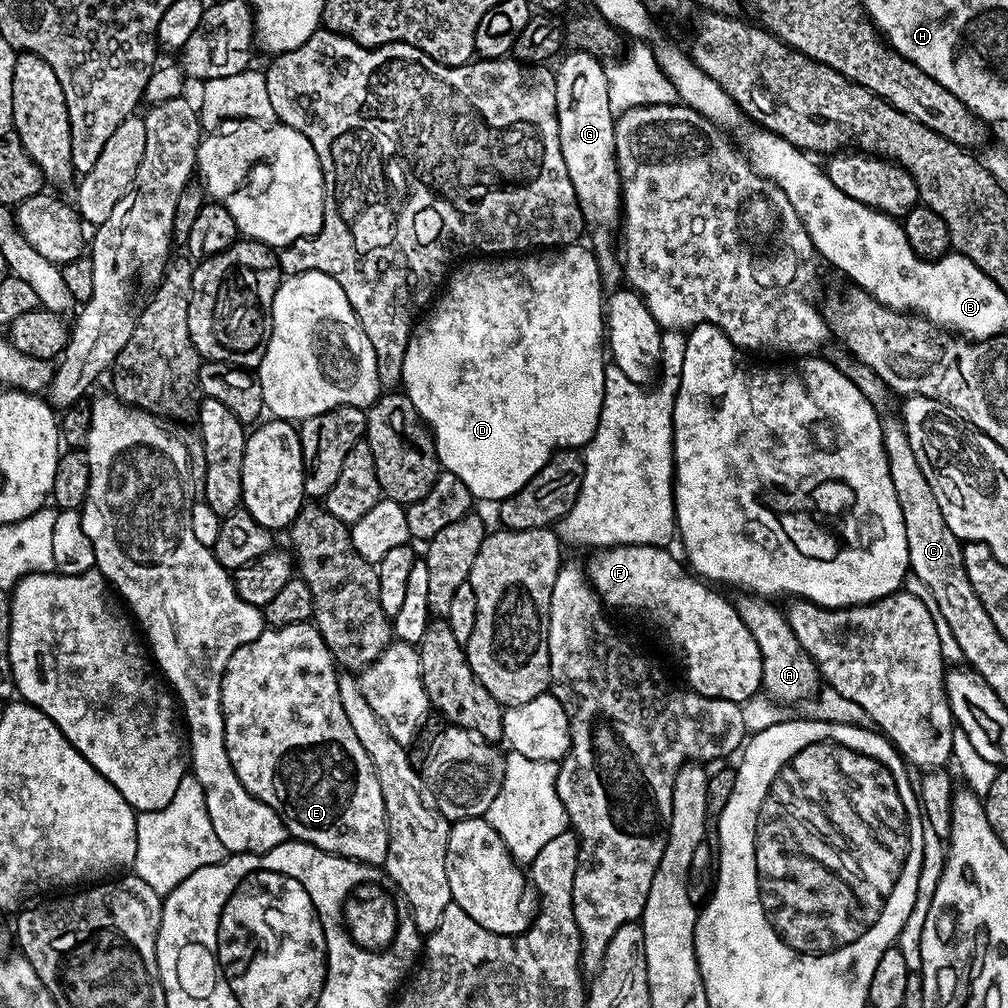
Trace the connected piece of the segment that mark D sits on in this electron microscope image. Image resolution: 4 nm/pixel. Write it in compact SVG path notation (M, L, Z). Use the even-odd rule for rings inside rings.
M580 242L566 244L539 254L504 254L499 258L469 259L451 269L438 299L431 305L427 315L412 329L412 339L406 346L405 361L402 362L402 391L410 398L410 402L414 402L414 410L418 410L430 429L432 439L436 442L436 457L440 460L441 469L462 478L462 482L466 482L470 494L477 501L499 502L512 496L522 490L522 486L526 486L526 482L530 482L530 478L534 478L534 474L538 474L542 466L546 466L548 459L557 450L583 449L596 432L604 397L606 292L601 285L595 251L588 246L583 248L582 245Z

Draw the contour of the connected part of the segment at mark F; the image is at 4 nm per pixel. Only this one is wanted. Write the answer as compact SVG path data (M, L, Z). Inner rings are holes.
M615 544L612 548L601 548L591 553L590 583L595 588L596 595L609 609L625 608L626 611L637 612L642 619L656 624L657 630L668 639L669 646L684 659L684 672L688 675L687 687L703 696L722 698L743 705L761 691L764 682L758 642L754 642L754 634L746 630L746 622L742 622L735 603L719 596L712 589L715 587L693 575L670 553L668 548L655 548L649 544Z

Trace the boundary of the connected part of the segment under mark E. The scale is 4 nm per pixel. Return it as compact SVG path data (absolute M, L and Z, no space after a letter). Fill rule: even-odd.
M315 623L266 630L230 658L222 678L224 741L246 790L284 819L289 837L346 859L383 866L388 853L388 819L382 786L370 754L358 742L342 708L338 665Z

